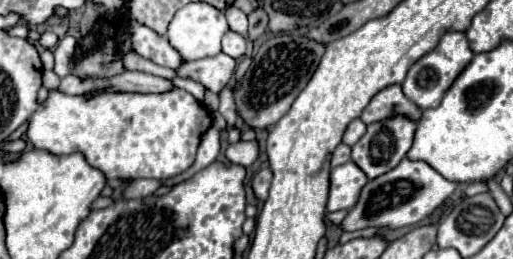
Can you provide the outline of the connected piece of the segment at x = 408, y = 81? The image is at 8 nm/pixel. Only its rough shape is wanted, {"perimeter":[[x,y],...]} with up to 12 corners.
{"perimeter":[[463,31],[411,65],[403,93],[419,107],[437,107],[473,59]]}

